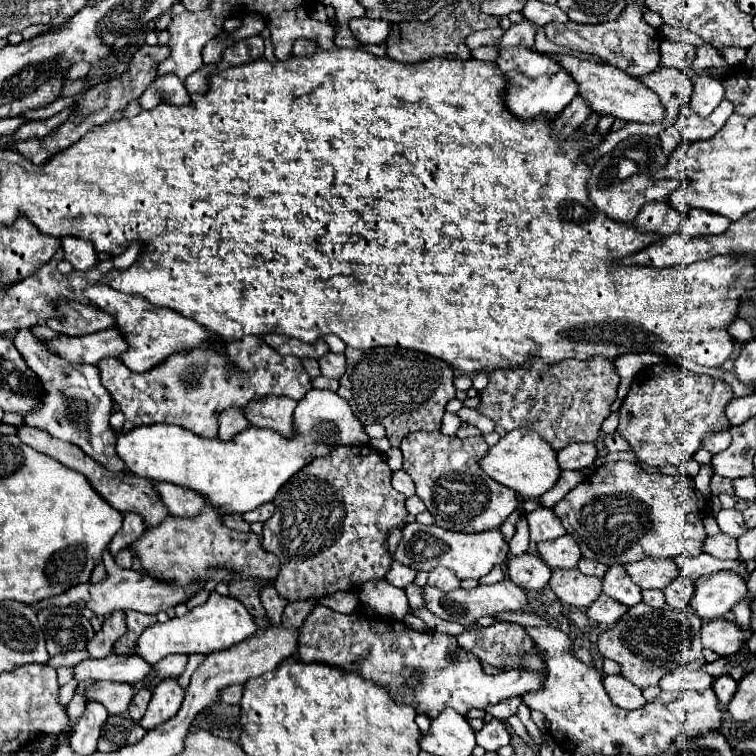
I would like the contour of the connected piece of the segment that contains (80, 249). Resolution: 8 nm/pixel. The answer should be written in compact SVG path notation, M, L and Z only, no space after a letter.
M63 237L61 245L65 251L65 259L71 261L77 271L91 271L99 261L91 241L85 241L79 237Z

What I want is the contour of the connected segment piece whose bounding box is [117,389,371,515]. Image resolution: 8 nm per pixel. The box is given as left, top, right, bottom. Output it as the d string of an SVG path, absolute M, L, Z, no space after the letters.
M311 389L295 409L295 421L293 421L293 437L281 437L281 433L273 429L259 429L251 425L251 429L241 431L233 441L221 441L219 437L215 439L203 439L197 437L195 433L189 433L187 429L181 429L179 425L169 425L169 423L157 423L157 425L143 425L135 427L129 433L119 435L117 439L117 455L127 463L127 469L139 477L153 479L153 481L167 481L175 483L187 489L193 489L201 495L207 497L207 501L217 507L219 511L223 509L227 513L247 513L251 509L261 507L263 503L269 503L275 499L277 491L293 477L299 473L309 461L317 457L327 457L331 449L345 445L367 445L371 437L363 429L365 425L361 419L349 409L349 401L339 397L333 391L327 389Z

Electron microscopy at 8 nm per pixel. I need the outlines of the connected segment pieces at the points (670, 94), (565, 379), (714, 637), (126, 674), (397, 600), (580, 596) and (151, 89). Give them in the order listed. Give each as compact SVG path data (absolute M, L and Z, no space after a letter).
M663 65L657 67L653 73L639 77L639 81L647 85L649 89L653 89L663 99L663 105L667 109L667 127L677 119L679 107L689 103L691 93L693 93L691 91L693 83L685 73L663 67Z
M591 357L585 361L563 359L555 365L551 365L545 373L543 373L543 363L539 359L533 359L533 361L527 361L525 365L521 365L519 369L491 371L489 385L479 393L481 405L477 411L495 423L495 431L501 437L519 427L527 427L527 429L533 429L535 433L539 433L553 449L559 451L559 449L567 447L571 441L595 441L597 439L601 423L609 417L611 405L617 399L617 385L619 385L617 371L611 365L611 361L607 361L605 357Z
M705 621L701 629L701 641L705 649L715 651L721 657L731 657L741 651L741 647L751 639L753 631L743 629L735 621Z
M109 655L105 659L85 659L75 665L75 679L97 679L97 681L125 681L125 683L151 683L155 665L149 665L137 655Z
M385 579L369 581L367 585L363 585L363 589L359 591L359 599L379 615L385 615L397 621L403 621L409 613L405 589L391 587Z
M555 569L549 587L563 603L587 609L601 595L601 581L601 577L583 575L579 569Z
M175 75L157 77L139 97L139 105L141 109L153 109L159 105L159 99L169 99L171 105L189 105L191 101L183 81L179 81Z

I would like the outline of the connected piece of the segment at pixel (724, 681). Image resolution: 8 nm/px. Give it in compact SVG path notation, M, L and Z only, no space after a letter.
M721 675L713 681L713 691L715 691L717 699L721 701L721 705L727 705L731 701L735 689L737 689L737 681L733 681L731 675Z

